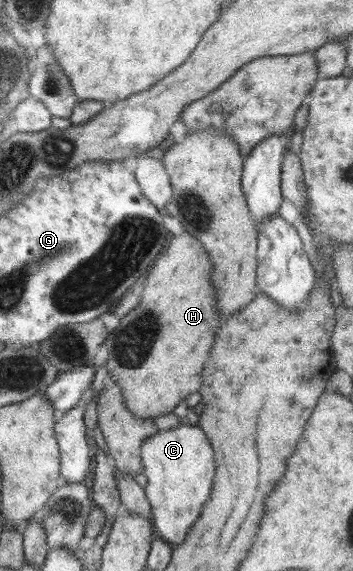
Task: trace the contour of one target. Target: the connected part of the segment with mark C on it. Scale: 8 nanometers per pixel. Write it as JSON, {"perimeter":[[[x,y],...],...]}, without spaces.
{"perimeter":[[[185,421],[178,428],[160,430],[143,440],[140,446],[142,473],[147,476],[144,489],[152,508],[156,536],[172,547],[182,544],[188,530],[198,521],[203,505],[210,499],[216,473],[214,450],[198,425]]]}

